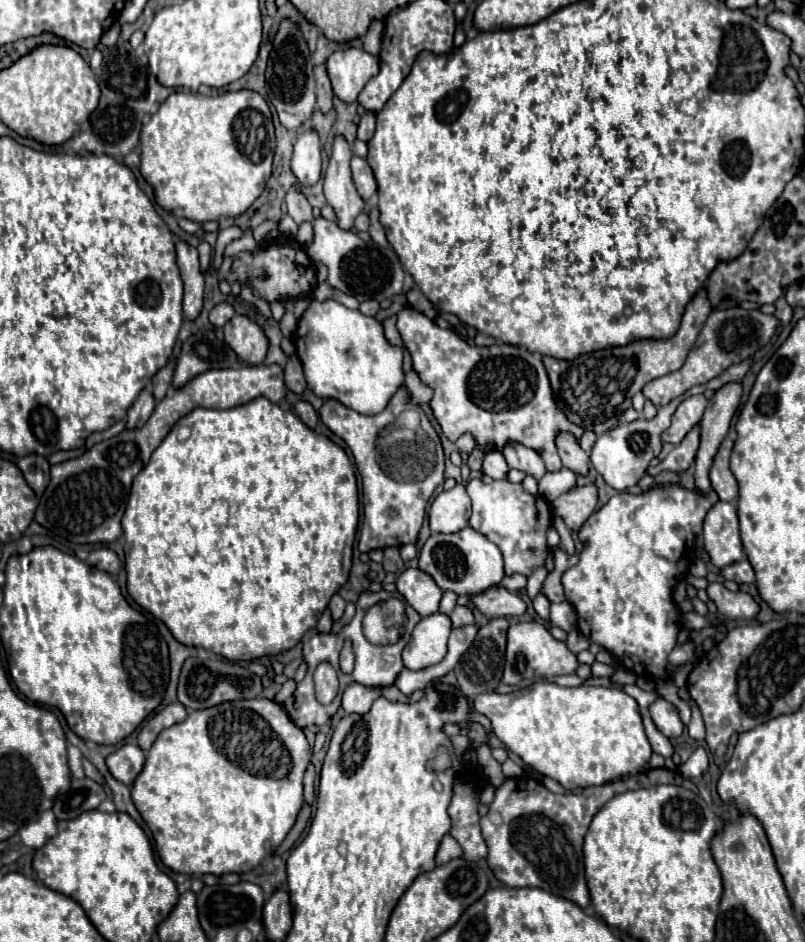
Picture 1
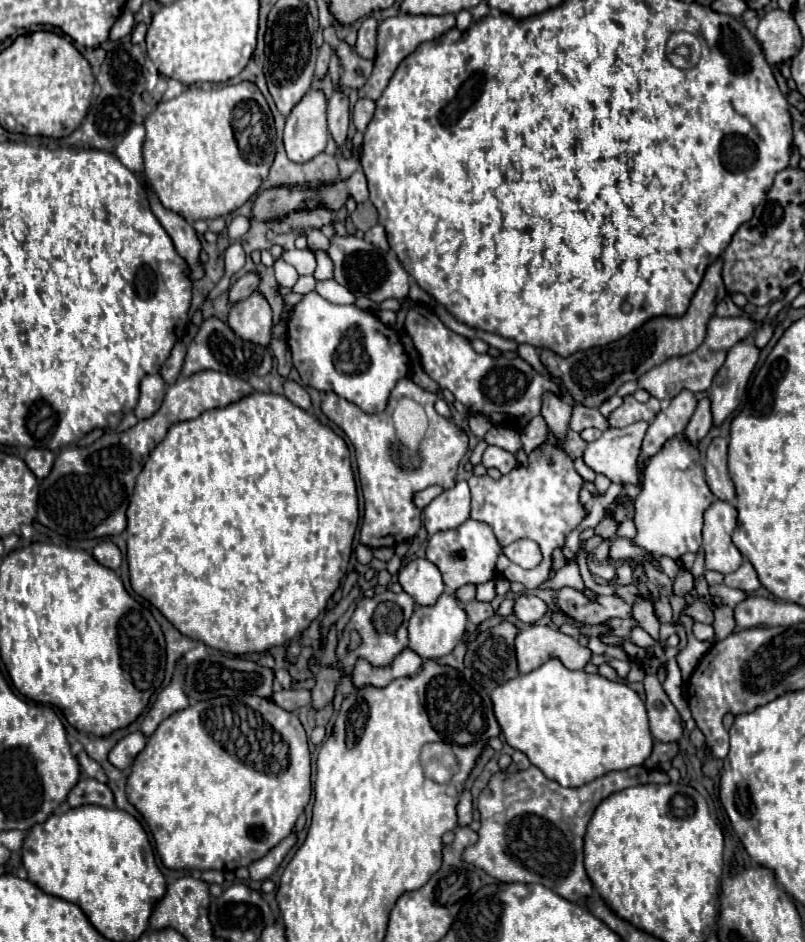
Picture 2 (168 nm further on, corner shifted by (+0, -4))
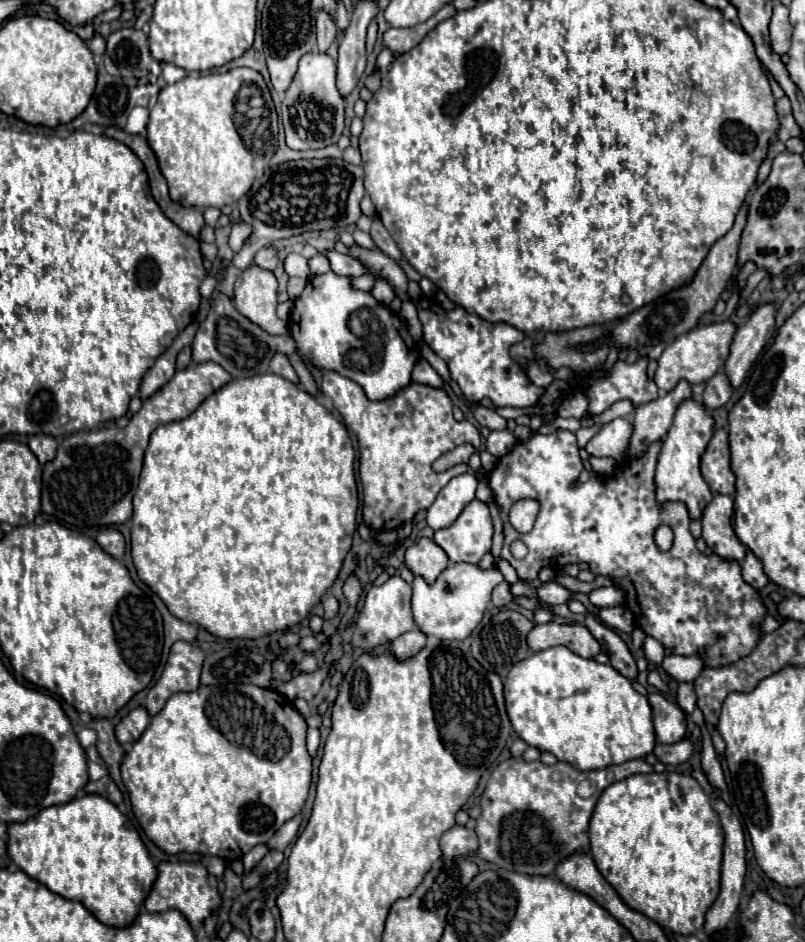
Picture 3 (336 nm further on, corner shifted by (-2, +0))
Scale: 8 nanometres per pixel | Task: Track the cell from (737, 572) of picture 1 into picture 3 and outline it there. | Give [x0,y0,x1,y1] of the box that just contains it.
[741,550,769,590]

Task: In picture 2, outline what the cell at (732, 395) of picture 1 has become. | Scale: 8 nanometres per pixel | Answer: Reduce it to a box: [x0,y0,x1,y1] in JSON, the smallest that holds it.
[709,340,759,426]

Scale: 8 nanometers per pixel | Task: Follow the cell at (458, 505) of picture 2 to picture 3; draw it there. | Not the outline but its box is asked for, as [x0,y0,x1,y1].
[427,474,477,530]

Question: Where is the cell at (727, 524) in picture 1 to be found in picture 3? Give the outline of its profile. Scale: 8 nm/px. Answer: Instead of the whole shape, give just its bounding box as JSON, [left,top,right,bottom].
[703,494,745,560]

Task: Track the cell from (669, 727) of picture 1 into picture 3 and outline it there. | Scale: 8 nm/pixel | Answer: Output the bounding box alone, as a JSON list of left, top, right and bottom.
[649,694,687,744]

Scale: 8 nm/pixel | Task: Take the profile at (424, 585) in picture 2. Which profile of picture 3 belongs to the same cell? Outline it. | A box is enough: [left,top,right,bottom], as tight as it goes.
[405,538,449,580]

